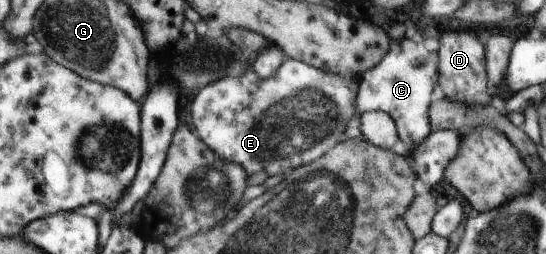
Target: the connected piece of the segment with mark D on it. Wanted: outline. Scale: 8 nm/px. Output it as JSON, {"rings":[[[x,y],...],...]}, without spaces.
{"rings":[[[464,31],[444,32],[439,38],[437,81],[445,97],[467,105],[497,105],[495,86],[488,86],[486,82],[486,42],[482,42],[478,34],[466,34]]]}

